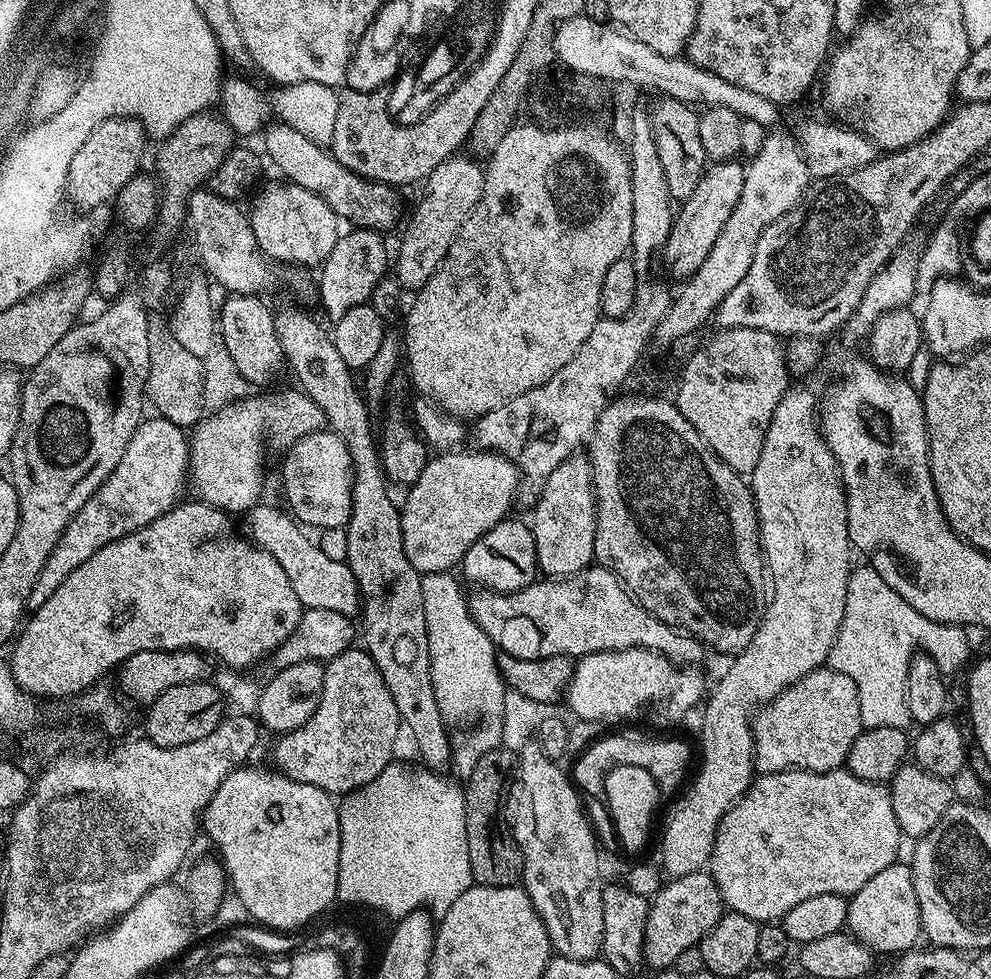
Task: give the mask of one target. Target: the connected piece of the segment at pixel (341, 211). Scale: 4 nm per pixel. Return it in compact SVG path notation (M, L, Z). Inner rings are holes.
M274 122L262 134L264 146L273 164L285 175L287 181L309 191L316 192L330 206L339 219L349 218L350 224L357 228L366 228L383 233L384 228L396 224L396 207L400 200L396 197L397 189L390 184L377 184L338 163L331 153L307 140L292 127Z

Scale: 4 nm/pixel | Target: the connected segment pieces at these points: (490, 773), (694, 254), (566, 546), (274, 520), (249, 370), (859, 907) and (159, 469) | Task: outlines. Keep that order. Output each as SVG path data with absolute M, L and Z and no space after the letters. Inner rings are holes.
M501 746L478 758L478 766L474 766L462 784L472 879L486 886L513 886L521 879L524 867L524 858L506 819L506 797L514 772L514 756L506 748Z
M739 159L721 160L705 167L698 186L694 186L694 194L679 205L672 221L672 229L666 238L662 251L664 268L676 279L683 282L693 276L706 262L706 254L710 254L710 246L714 246L714 238L722 234L722 226L726 226L726 218L734 214L734 206L738 206L738 198L742 198L742 182L744 181L743 163Z
M573 454L562 461L548 475L547 480L543 481L536 502L536 513L530 519L530 527L536 543L536 563L539 571L548 578L567 578L591 565L596 550L596 494L592 491L592 469L589 461L580 454Z
M261 502L251 509L252 516L252 536L256 547L264 549L276 559L282 566L282 570L286 574L286 578L290 582L290 586L294 590L294 594L298 594L301 605L304 608L317 608L318 610L334 610L338 614L346 617L353 615L352 611L361 607L362 601L359 589L356 586L356 579L353 577L351 570L343 559L335 560L332 556L327 556L322 549L316 544L311 544L306 537L300 536L302 531L301 525L297 523L291 515L279 512L276 508L271 508L267 502Z
M229 295L228 301L218 308L218 340L223 348L230 354L233 364L237 368L238 374L242 376L249 384L259 386L259 384L268 384L280 372L280 367L285 367L284 351L278 342L278 334L274 330L273 309L267 308L260 301L259 295Z
M897 862L886 866L866 886L853 892L848 900L847 931L860 943L871 948L873 953L892 952L903 954L917 947L916 939L921 939L918 894L914 890L912 870L907 863Z
M163 418L148 419L141 419L118 466L114 466L106 482L102 482L102 486L98 486L94 495L72 516L72 521L58 538L30 590L29 609L40 608L42 602L46 602L46 598L50 598L50 594L54 594L54 590L58 590L58 586L62 586L62 582L66 582L86 558L98 554L102 546L142 530L176 507L181 499L180 491L186 488L189 437L185 429L174 422Z

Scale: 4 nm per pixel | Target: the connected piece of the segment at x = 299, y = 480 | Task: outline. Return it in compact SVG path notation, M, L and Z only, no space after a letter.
M315 432L313 436L304 436L287 449L284 460L284 496L288 499L291 515L301 525L309 524L312 528L340 528L347 525L352 513L352 477L353 469L347 455L332 456L328 448L324 448L324 432Z

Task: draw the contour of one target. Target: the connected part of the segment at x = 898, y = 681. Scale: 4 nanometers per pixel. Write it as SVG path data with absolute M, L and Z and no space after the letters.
M861 565L849 573L842 622L826 662L830 668L854 682L863 729L881 729L883 726L905 729L912 720L905 684L912 656L920 649L934 658L941 672L950 676L965 664L972 652L967 629L926 618L886 585L885 579L871 565Z

